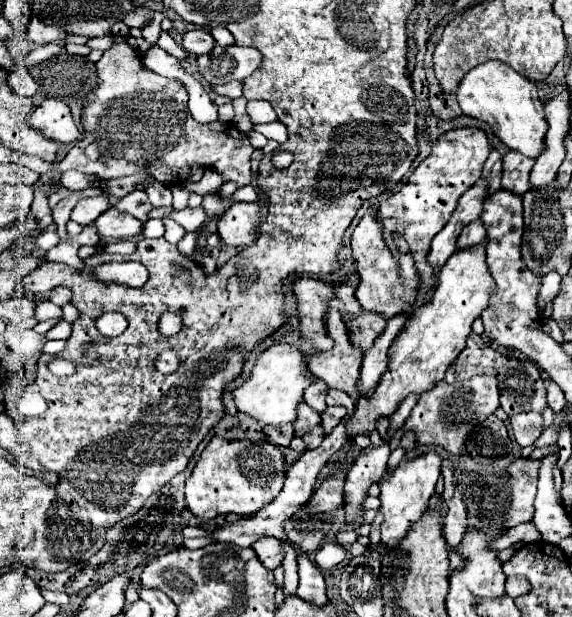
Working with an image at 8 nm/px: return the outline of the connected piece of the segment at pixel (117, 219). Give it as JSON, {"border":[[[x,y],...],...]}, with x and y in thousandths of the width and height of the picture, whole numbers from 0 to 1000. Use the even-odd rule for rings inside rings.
{"border":[[[187,339],[180,348],[170,352],[166,358],[173,381],[187,384],[187,387],[233,387],[240,381],[247,381],[250,374],[250,361],[243,355],[236,355],[226,345],[212,345],[205,339]]]}

